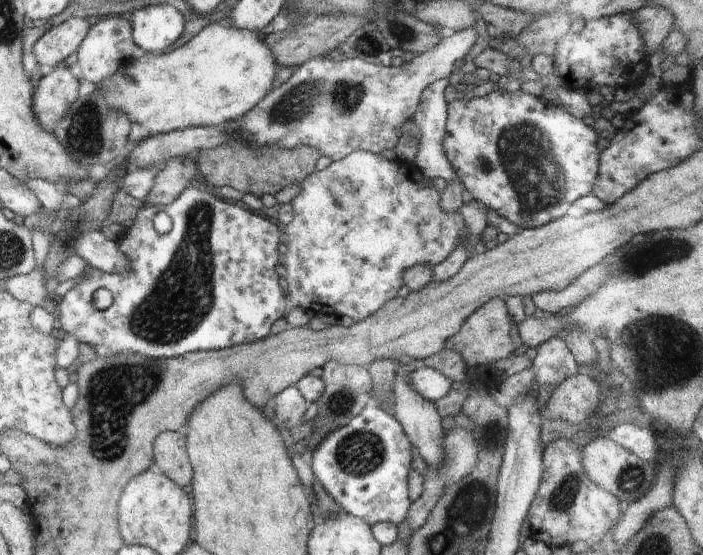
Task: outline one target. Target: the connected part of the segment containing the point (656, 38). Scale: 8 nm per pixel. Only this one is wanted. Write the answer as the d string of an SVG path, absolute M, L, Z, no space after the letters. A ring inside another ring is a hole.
M646 4L634 12L634 18L638 22L642 36L644 36L649 54L654 54L672 30L672 24L674 24L672 12L662 6Z

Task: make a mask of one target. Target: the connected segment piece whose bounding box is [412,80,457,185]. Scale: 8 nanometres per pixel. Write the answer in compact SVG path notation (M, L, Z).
M436 80L432 82L430 86L426 86L420 96L420 102L416 109L413 120L420 128L420 146L418 146L418 152L416 152L416 158L413 160L413 164L416 165L426 178L443 178L449 184L452 184L456 180L456 174L450 166L450 162L446 160L444 156L444 150L442 150L442 136L444 136L445 124L447 121L447 102L444 100L444 89L448 86L447 80Z

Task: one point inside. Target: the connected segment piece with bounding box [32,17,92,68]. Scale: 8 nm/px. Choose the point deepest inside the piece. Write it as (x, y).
(57, 43)

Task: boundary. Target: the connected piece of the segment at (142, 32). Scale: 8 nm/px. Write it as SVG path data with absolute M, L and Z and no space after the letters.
M169 4L138 8L128 18L132 40L146 52L163 53L184 34L184 16Z

